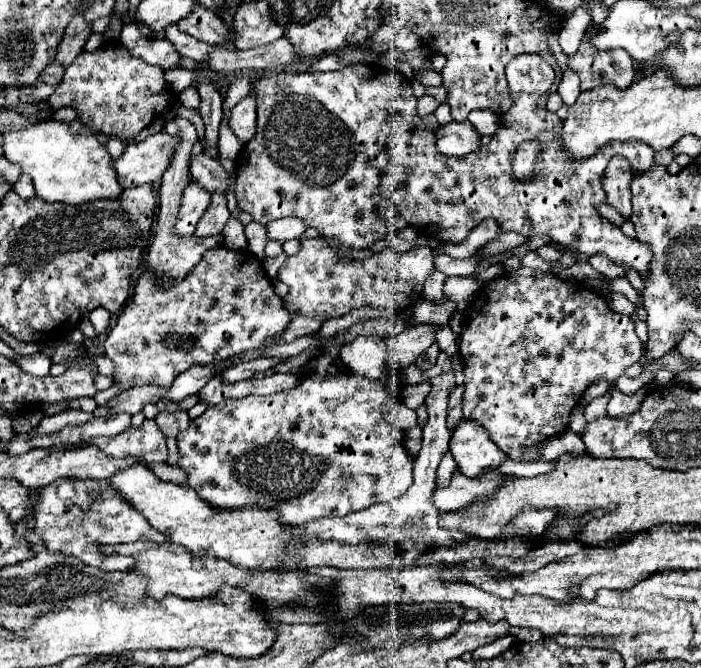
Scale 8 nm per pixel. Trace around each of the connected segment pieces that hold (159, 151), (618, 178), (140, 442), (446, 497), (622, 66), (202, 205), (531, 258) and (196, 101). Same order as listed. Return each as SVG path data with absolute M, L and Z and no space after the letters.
M160 132L148 136L140 144L128 144L124 154L114 160L118 182L122 188L138 184L160 184L166 166L170 164L170 150L174 150L178 138Z
M624 156L610 158L606 170L602 188L606 192L606 202L614 206L624 218L630 218L632 204L630 204L630 180L634 176L634 170L630 162Z
M144 420L144 424L140 428L128 428L128 430L124 430L122 434L118 434L114 438L92 438L90 442L84 442L84 444L100 446L108 456L114 456L114 458L138 456L144 462L166 462L166 454L168 454L164 434L158 430L154 420Z
M494 470L478 478L466 478L456 472L448 486L434 492L434 504L440 512L454 512L474 502L486 502L502 482L506 482L506 476Z
M586 40L580 44L580 50L568 58L568 68L580 76L582 90L592 90L600 84L614 84L622 90L634 80L634 60L626 50L600 52Z
M196 182L188 184L184 190L184 196L182 196L180 210L178 210L176 232L192 236L200 216L206 212L208 206L210 206L210 194Z
M528 251L522 258L521 258L521 266L522 267L529 267L533 269L540 269L546 273L552 273L552 269L547 264L546 261L542 260L538 254L534 251Z
M196 86L186 88L182 94L178 94L178 98L180 98L182 106L192 106L194 110L198 110L198 106L200 106L200 98L198 98L198 90L196 90Z

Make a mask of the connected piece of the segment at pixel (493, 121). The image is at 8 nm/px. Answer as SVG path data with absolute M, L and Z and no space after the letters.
M476 110L476 112L470 112L468 114L468 120L474 124L474 128L478 130L478 134L482 136L492 136L494 130L498 128L498 122L500 122L500 116L498 114L490 114L488 110Z

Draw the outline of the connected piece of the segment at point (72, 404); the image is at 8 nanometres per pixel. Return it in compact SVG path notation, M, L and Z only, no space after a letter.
M77 398L69 402L69 409L80 409L92 413L96 408L94 399Z

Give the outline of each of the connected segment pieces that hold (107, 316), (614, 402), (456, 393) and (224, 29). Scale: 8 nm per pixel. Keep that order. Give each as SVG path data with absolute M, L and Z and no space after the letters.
M96 308L90 312L90 322L92 322L96 334L104 334L110 328L110 320L112 320L112 314L108 310Z
M614 388L610 394L610 402L608 402L608 416L626 418L626 416L634 414L634 410L638 410L638 406L642 406L642 398L646 398L646 394L648 394L648 388L640 388L638 392L634 392L630 396L626 396L618 388Z
M456 386L452 392L450 392L450 398L448 398L448 426L450 426L450 432L454 430L454 426L458 426L458 422L462 420L462 388L464 386Z
M196 4L196 10L176 24L182 32L206 42L206 44L228 44L230 42L230 24L226 24L220 16L208 10L202 4Z

